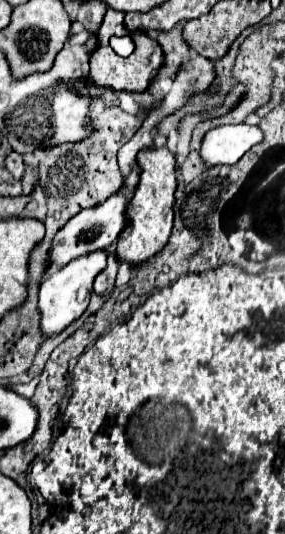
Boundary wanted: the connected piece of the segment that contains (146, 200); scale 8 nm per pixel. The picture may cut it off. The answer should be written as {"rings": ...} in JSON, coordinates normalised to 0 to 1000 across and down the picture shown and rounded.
{"rings":[[[582,273],[491,285],[484,307],[498,315],[498,326],[491,326],[491,345],[477,352],[477,363],[449,393],[456,419],[435,427],[407,457],[414,491],[456,494],[456,498],[505,494],[540,476],[554,476],[589,453],[596,434],[604,434],[604,404],[611,404],[604,382],[611,382],[611,360],[618,360],[618,326],[611,326],[618,303],[611,303],[611,288]]]}

